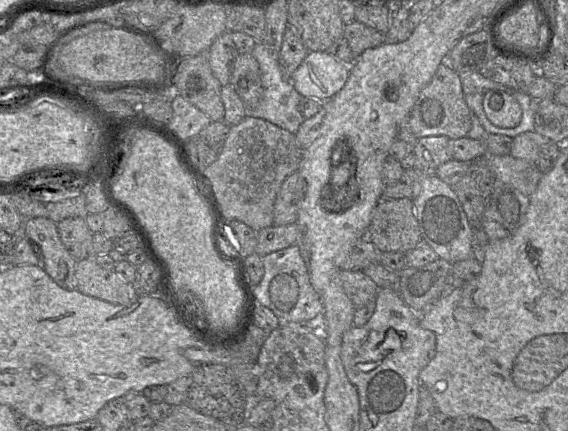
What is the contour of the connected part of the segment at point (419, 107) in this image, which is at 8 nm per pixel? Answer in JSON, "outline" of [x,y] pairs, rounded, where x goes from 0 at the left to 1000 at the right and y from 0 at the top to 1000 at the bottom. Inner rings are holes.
{"outline":[[[787,146],[769,158],[759,188],[739,211],[717,276],[718,297],[734,320],[783,316],[792,323],[820,318],[831,288],[812,197],[812,176]]]}

